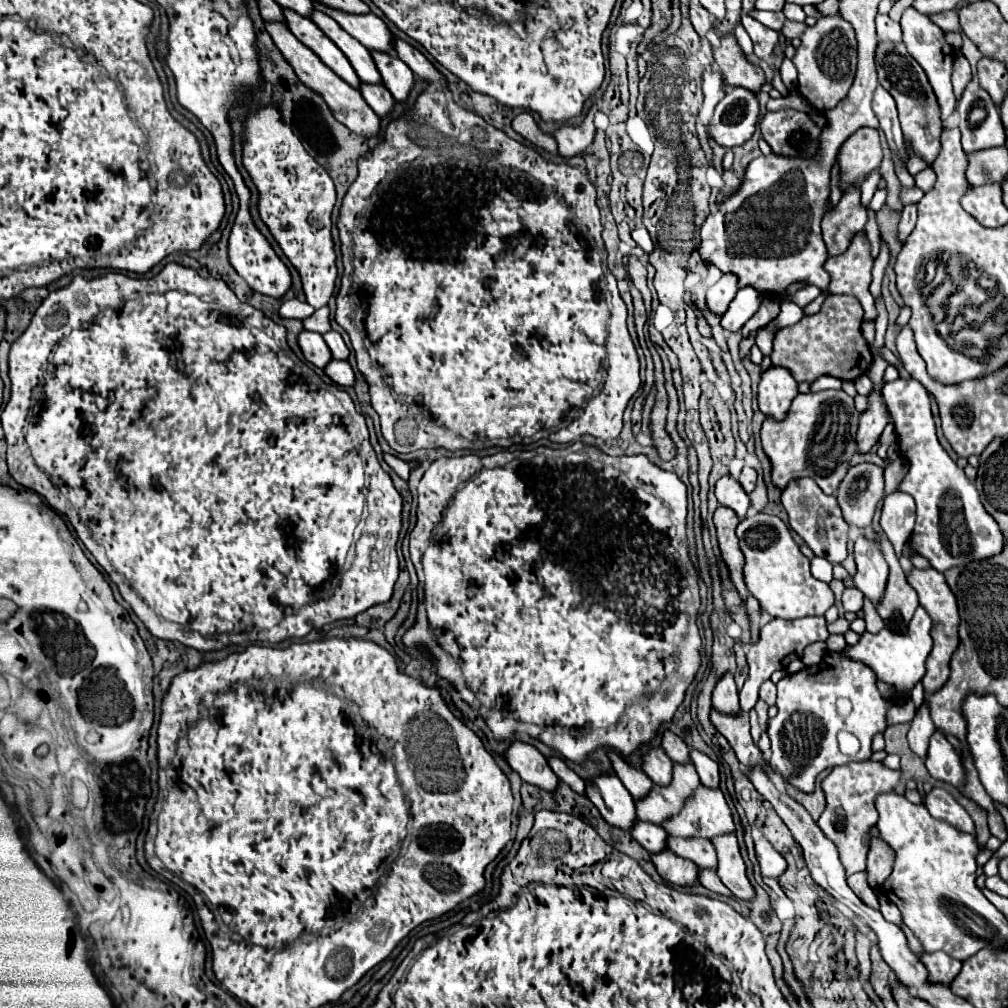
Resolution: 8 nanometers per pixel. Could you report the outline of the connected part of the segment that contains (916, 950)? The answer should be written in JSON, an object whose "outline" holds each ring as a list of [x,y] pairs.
{"outline":[[[902,924],[900,928],[906,935],[906,939],[910,950],[919,958],[923,952],[920,942],[918,941],[918,939],[916,939],[914,933],[912,933],[912,931],[906,925]]]}

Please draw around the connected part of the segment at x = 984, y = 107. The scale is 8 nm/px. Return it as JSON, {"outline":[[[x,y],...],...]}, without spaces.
{"outline":[[[976,81],[968,83],[958,103],[962,147],[966,153],[1004,145],[1004,127],[998,107]]]}

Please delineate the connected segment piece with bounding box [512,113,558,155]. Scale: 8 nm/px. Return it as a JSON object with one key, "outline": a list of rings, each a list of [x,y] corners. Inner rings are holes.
{"outline":[[[520,113],[518,117],[514,117],[512,129],[514,129],[518,135],[522,135],[524,139],[528,139],[532,145],[542,147],[544,151],[548,151],[548,153],[552,153],[552,155],[558,155],[558,145],[556,145],[556,141],[554,141],[552,137],[544,135],[544,133],[538,129],[538,125],[536,125],[536,121],[532,119],[530,113]]]}

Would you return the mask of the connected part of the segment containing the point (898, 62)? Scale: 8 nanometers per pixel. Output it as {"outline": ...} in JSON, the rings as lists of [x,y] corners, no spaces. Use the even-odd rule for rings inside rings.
{"outline":[[[878,43],[876,49],[876,67],[878,67],[878,81],[888,93],[894,97],[898,105],[898,115],[902,123],[902,133],[904,139],[908,141],[910,149],[926,161],[926,165],[932,165],[936,155],[940,153],[940,137],[944,131],[942,125],[942,115],[940,115],[940,105],[936,101],[934,89],[926,77],[926,73],[908,57],[908,51],[904,45],[892,45],[892,43]]]}

